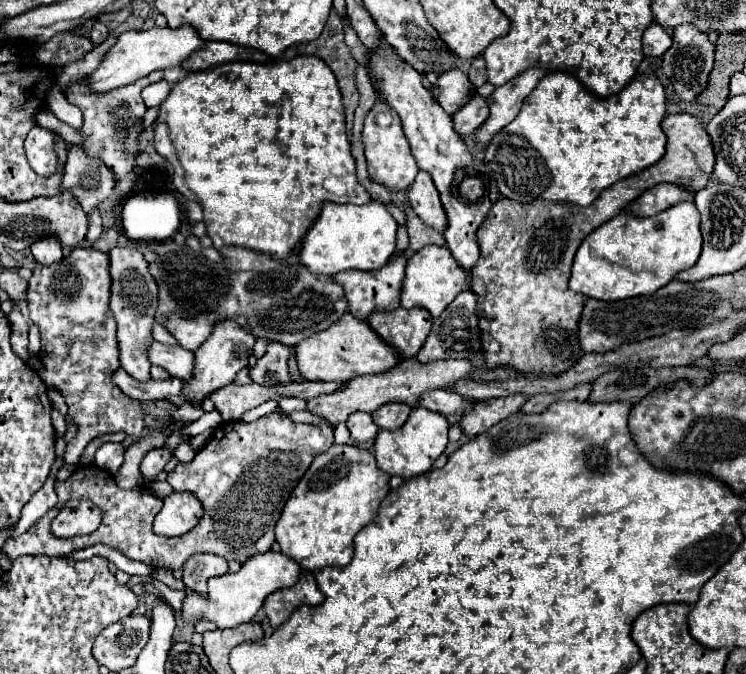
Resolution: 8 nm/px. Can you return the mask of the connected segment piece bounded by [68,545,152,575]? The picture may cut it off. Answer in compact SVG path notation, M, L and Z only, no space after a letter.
M92 545L88 549L80 549L80 551L74 551L72 555L68 555L70 559L76 559L76 561L84 561L84 559L92 559L92 557L104 557L108 561L112 561L120 571L128 573L128 575L150 575L152 569L140 561L132 561L128 559L124 553L108 547L108 545Z

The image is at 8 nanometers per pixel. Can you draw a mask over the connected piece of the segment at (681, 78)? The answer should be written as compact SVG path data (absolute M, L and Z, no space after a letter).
M690 23L678 25L672 37L674 37L674 43L662 57L662 71L674 83L674 91L678 97L682 97L684 101L694 101L708 83L708 75L714 65L714 43L704 31L696 29Z

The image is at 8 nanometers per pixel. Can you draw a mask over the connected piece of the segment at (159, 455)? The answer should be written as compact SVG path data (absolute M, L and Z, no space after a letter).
M162 447L162 449L152 449L140 463L140 471L144 477L148 475L158 475L164 465L174 457L174 451L168 449L168 447Z

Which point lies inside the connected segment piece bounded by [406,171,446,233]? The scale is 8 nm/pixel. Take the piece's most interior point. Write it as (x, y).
(423, 197)

